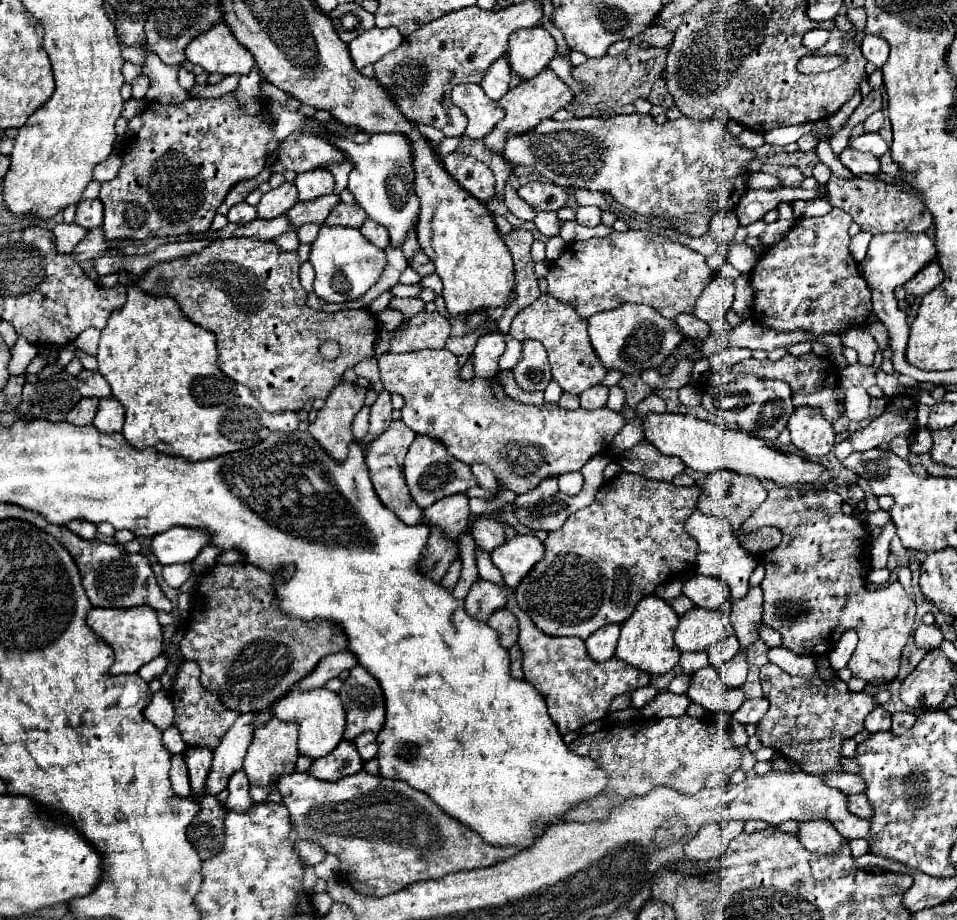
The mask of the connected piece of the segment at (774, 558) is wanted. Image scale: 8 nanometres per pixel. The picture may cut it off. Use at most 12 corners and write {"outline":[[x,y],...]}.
{"outline":[[777,487],[743,531],[763,621],[797,655],[855,629],[847,667],[893,681],[915,603],[867,589],[871,535],[825,487]]}

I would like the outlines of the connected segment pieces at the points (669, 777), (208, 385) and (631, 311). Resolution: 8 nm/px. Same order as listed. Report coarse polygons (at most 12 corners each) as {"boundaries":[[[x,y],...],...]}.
{"boundaries":[[[641,719],[569,749],[609,775],[565,821],[657,785],[697,793],[739,769],[723,721]],[[171,295],[107,319],[123,435],[201,461],[297,429],[217,367]],[[649,305],[591,315],[607,369],[657,369],[685,341]]]}

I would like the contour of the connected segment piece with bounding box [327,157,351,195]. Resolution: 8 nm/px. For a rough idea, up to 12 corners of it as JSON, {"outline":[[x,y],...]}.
{"outline":[[351,159],[327,167],[335,175],[333,193],[339,195],[347,187]]}

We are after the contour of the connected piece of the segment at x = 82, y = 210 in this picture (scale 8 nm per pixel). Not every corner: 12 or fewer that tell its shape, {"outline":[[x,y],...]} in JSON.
{"outline":[[87,199],[77,205],[75,223],[85,229],[101,227],[103,203]]}

